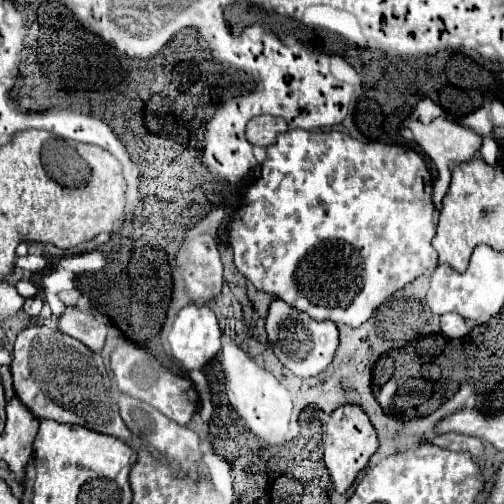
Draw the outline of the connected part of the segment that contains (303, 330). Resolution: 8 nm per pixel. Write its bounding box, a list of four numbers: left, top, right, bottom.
[266,299,338,377]

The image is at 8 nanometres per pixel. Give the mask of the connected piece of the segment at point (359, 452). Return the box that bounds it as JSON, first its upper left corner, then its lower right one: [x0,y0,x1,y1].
[324,405,378,493]

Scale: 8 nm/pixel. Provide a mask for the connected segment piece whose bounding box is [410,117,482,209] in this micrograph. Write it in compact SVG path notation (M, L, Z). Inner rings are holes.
M438 117L434 119L432 123L424 125L420 121L410 121L410 129L414 133L414 141L418 143L418 147L424 151L424 155L428 155L432 159L432 163L436 165L436 171L438 171L438 179L434 181L434 193L432 193L432 199L434 199L434 205L436 209L442 207L442 199L448 191L448 185L450 185L450 171L452 171L452 163L464 163L464 161L470 161L474 157L474 153L480 149L480 143L482 143L482 137L470 129L464 129L460 127L458 123L454 121L448 121L444 117Z

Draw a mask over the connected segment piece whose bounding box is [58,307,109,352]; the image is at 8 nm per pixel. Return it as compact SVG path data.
M68 307L58 320L59 330L78 339L93 352L99 352L105 344L108 324L94 326L94 317L77 308Z

